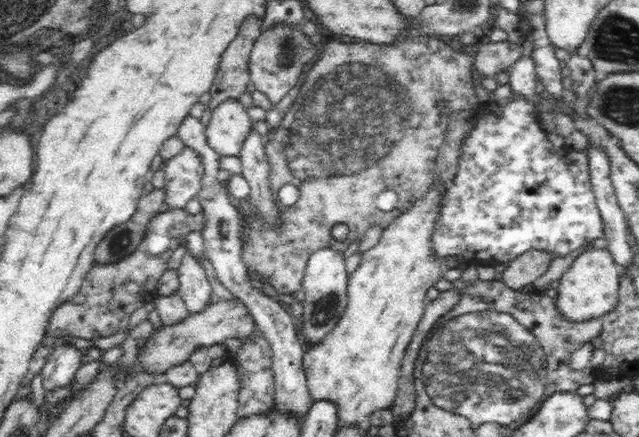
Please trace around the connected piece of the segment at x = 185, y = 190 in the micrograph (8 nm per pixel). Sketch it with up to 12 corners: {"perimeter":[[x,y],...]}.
{"perimeter":[[184,147],[164,164],[164,205],[184,209],[201,189],[203,162]]}

